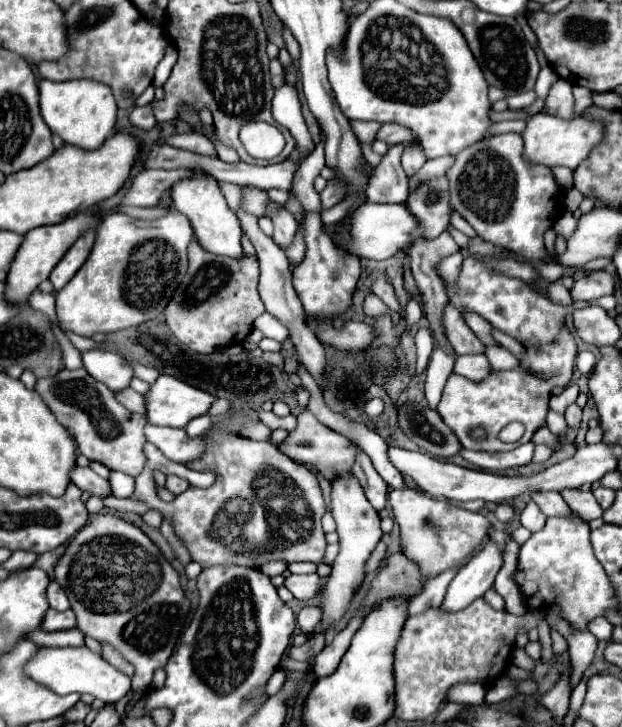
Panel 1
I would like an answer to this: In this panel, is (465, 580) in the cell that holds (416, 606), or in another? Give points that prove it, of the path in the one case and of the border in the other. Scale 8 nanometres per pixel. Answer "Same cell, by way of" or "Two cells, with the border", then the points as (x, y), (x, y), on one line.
Two cells, with the border (439, 607), (439, 605), (442, 603), (442, 600), (444, 599), (444, 596), (446, 595), (450, 582), (456, 577), (459, 567)

